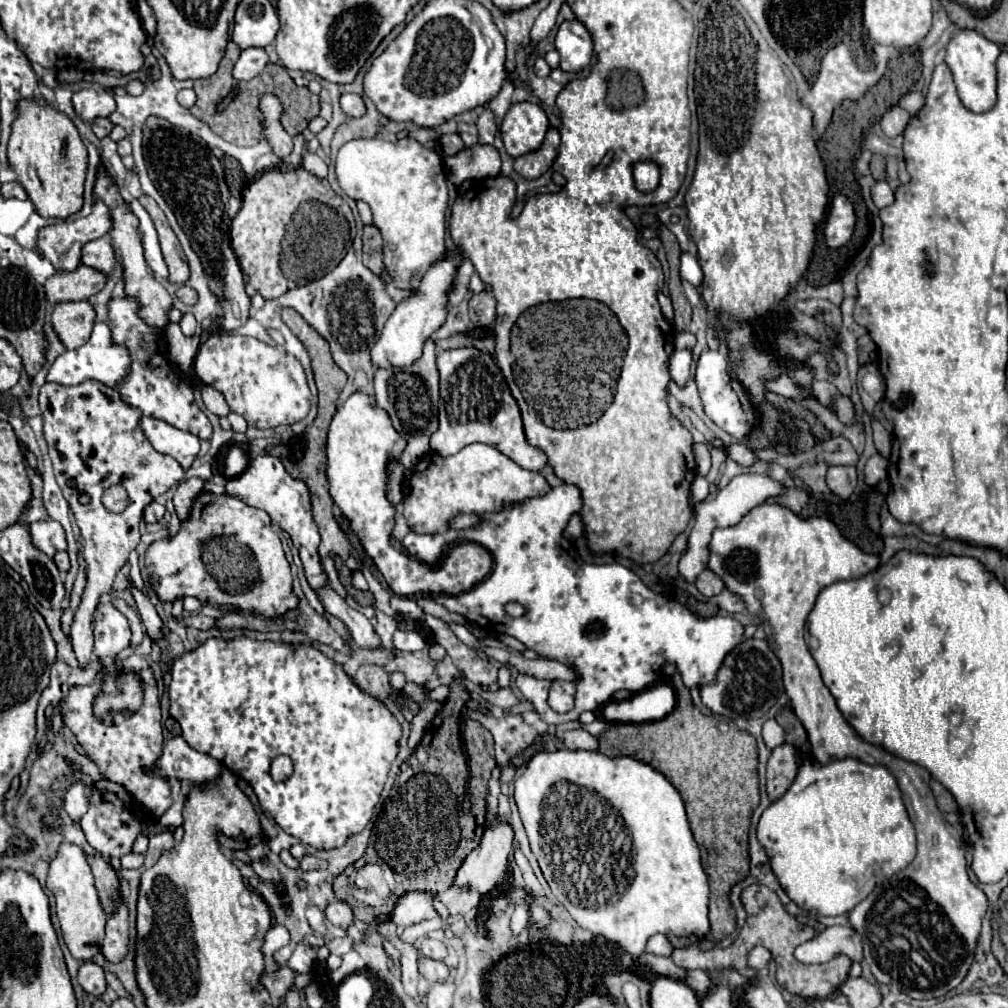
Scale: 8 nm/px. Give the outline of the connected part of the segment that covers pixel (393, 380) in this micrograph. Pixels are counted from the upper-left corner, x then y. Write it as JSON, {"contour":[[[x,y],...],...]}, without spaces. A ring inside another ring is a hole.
{"contour":[[[428,339],[424,343],[424,353],[418,361],[410,367],[396,367],[396,369],[374,369],[374,387],[376,387],[376,401],[382,409],[388,411],[394,429],[406,439],[406,449],[402,453],[400,463],[406,469],[412,469],[424,453],[430,451],[428,439],[438,429],[438,369],[436,369],[436,351],[434,341]]]}

